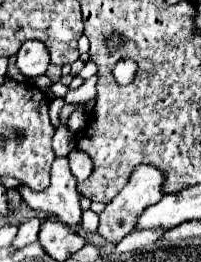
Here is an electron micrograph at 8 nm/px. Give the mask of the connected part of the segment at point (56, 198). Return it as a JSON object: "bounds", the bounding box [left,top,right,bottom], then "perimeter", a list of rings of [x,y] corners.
{"bounds":[19,158,81,228],"perimeter":[[[55,158],[51,168],[51,184],[43,192],[31,190],[29,196],[25,196],[27,192],[25,186],[21,186],[19,192],[33,210],[53,214],[67,226],[77,228],[81,224],[81,206],[79,206],[79,192],[75,184],[77,180],[69,170],[67,158]]]}

